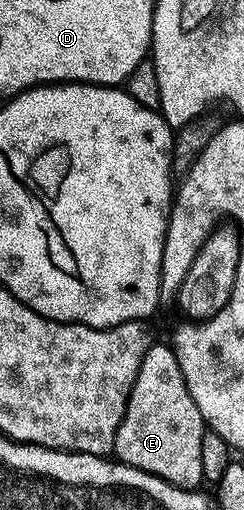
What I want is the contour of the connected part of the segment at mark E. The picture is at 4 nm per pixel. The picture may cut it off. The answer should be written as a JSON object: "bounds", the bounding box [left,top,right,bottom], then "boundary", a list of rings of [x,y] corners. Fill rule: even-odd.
{"bounds":[113,343,208,490],"boundary":[[[155,343],[148,350],[148,354],[144,358],[144,362],[140,366],[140,374],[136,378],[136,386],[132,390],[130,395],[130,401],[128,402],[128,410],[126,411],[126,417],[124,422],[120,426],[120,430],[116,434],[116,442],[114,443],[113,455],[117,457],[121,463],[126,464],[129,468],[135,468],[141,472],[146,472],[150,476],[160,478],[164,482],[168,482],[174,488],[185,488],[187,490],[198,490],[203,486],[202,479],[206,476],[206,460],[202,457],[202,447],[206,444],[206,436],[208,437],[208,429],[206,427],[206,419],[200,414],[200,406],[196,406],[196,402],[192,399],[192,394],[188,390],[188,382],[184,378],[184,370],[180,370],[180,362],[178,361],[178,355],[173,350],[173,347],[167,346],[166,348],[162,344]]]}

